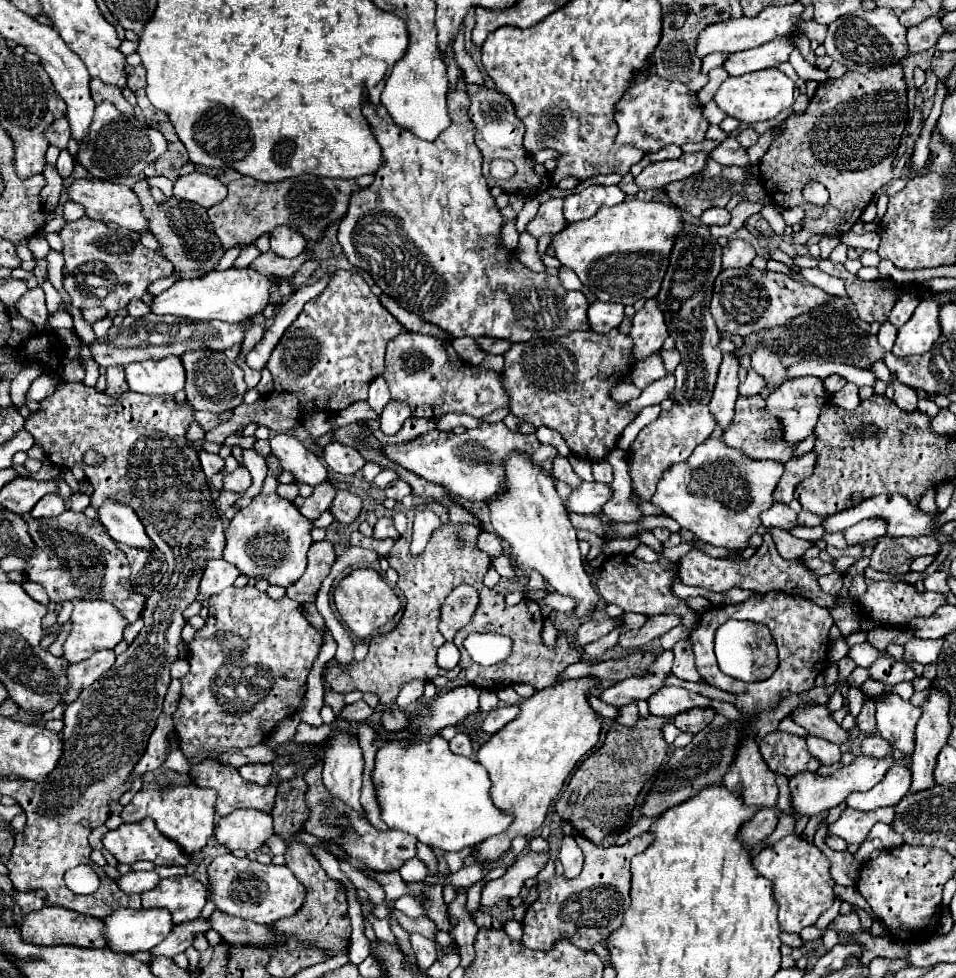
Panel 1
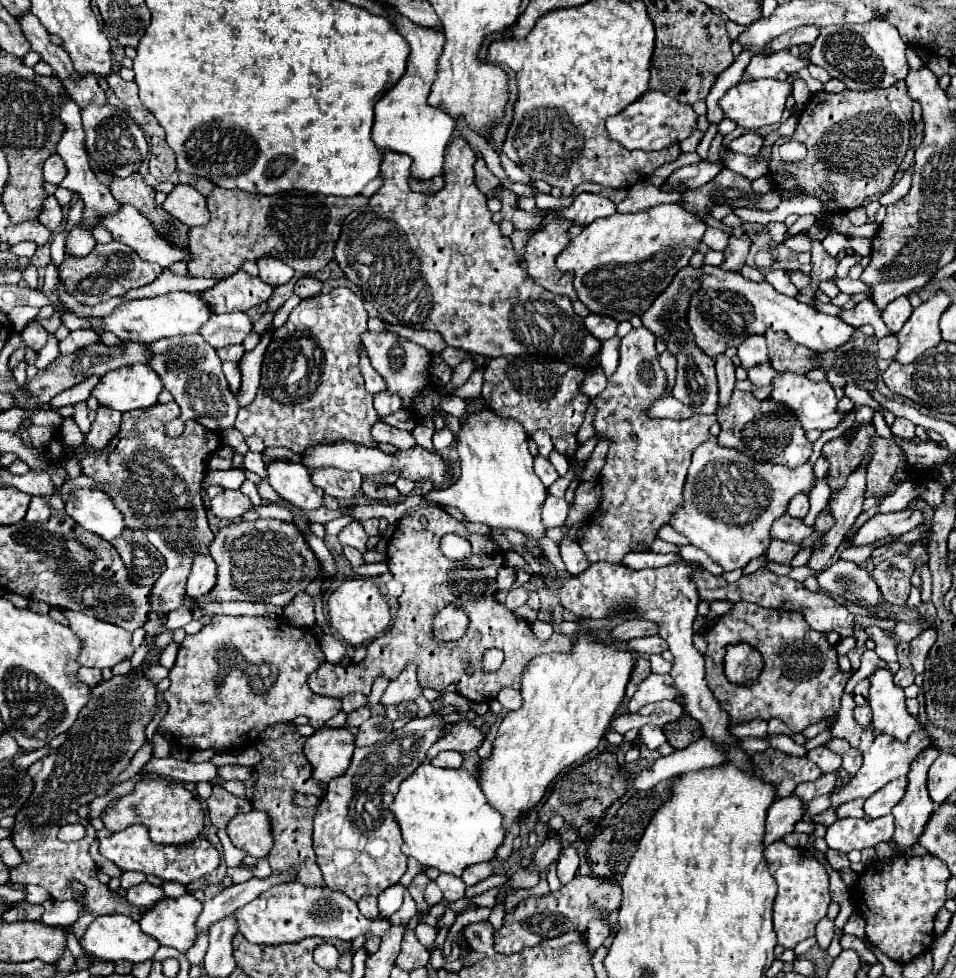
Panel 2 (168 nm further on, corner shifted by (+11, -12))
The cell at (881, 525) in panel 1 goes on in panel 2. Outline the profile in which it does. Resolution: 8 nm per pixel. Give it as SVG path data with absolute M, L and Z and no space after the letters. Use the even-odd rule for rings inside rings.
M906 508L900 512L892 512L892 514L876 514L854 534L850 544L866 546L866 544L874 544L884 538L896 538L920 526L922 520L924 516L918 508Z

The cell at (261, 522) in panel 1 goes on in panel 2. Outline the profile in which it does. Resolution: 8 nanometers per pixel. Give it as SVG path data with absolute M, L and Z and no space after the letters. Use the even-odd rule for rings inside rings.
M258 518L254 522L236 522L218 530L208 546L210 556L218 564L218 584L210 596L200 602L270 602L286 606L320 570L314 552L306 546L302 532L292 522Z

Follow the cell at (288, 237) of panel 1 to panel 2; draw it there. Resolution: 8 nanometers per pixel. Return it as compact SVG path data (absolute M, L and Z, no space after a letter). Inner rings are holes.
M260 258L258 270L260 270L260 278L272 286L286 284L294 276L294 270L286 262L280 262L278 258Z

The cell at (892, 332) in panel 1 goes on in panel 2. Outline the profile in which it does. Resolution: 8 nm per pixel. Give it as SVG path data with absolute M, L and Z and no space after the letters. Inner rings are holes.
M884 336L882 340L878 340L878 358L892 360L894 354L896 354L896 350L898 350L896 336Z

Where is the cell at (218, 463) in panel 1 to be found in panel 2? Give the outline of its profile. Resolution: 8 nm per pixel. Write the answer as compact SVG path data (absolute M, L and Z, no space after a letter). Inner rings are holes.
M234 468L234 470L208 470L202 478L202 488L208 488L208 486L222 486L222 488L240 488L240 484L246 480L244 472Z

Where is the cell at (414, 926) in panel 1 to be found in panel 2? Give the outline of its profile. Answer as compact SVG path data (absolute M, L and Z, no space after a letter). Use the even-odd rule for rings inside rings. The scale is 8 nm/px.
M288 882L284 886L272 886L266 894L252 900L248 906L236 910L238 932L252 944L284 944L284 942L298 942L306 936L320 936L320 938L340 938L352 940L360 934L372 934L376 938L384 938L384 930L388 930L388 920L370 920L366 918L356 902L352 902L346 894L334 892L332 888L308 888L300 886L298 882Z

